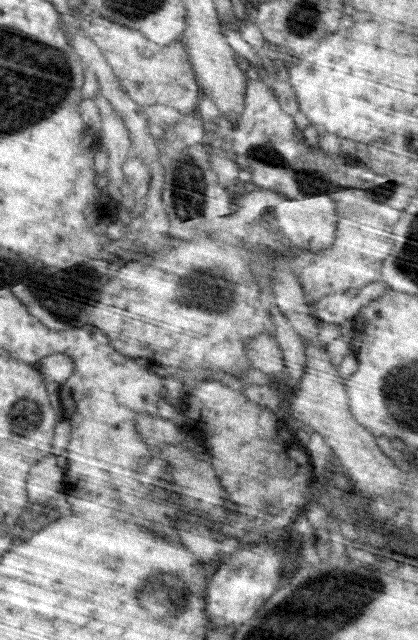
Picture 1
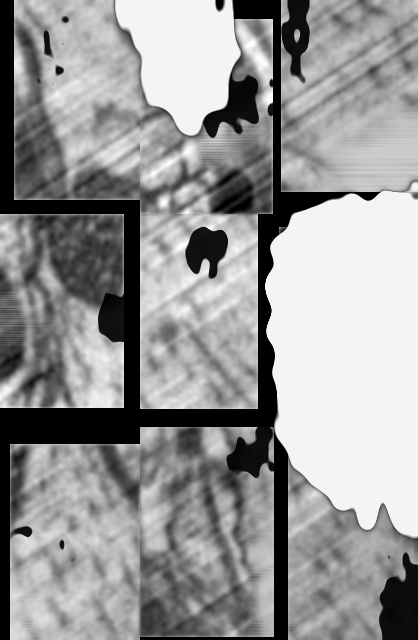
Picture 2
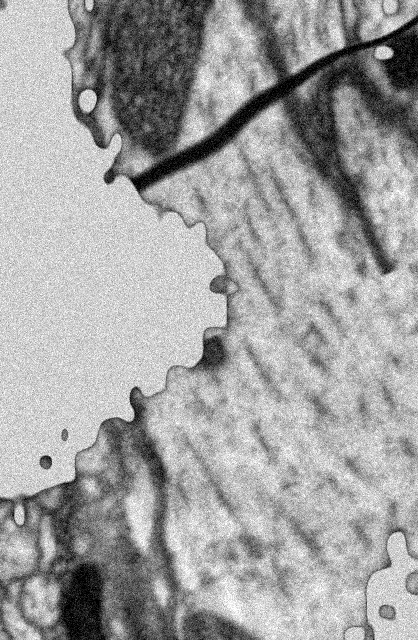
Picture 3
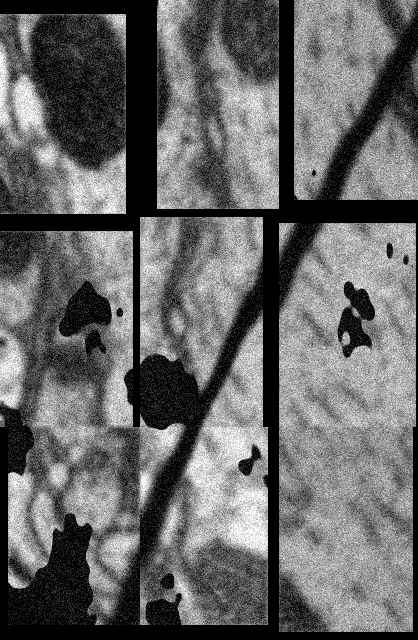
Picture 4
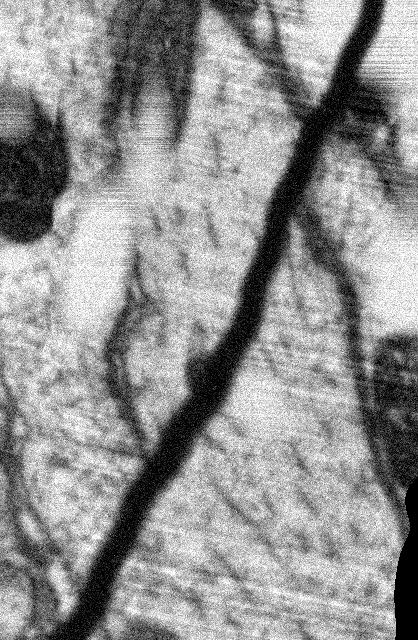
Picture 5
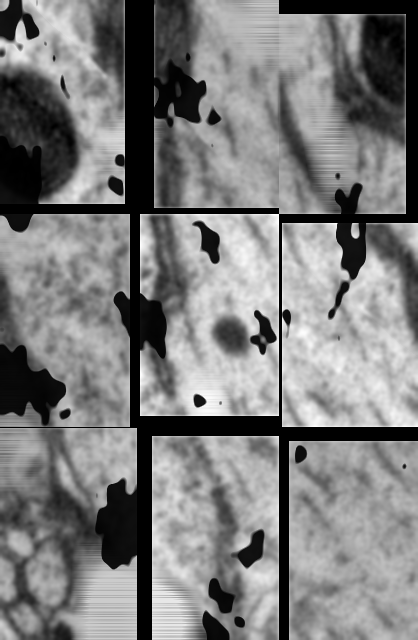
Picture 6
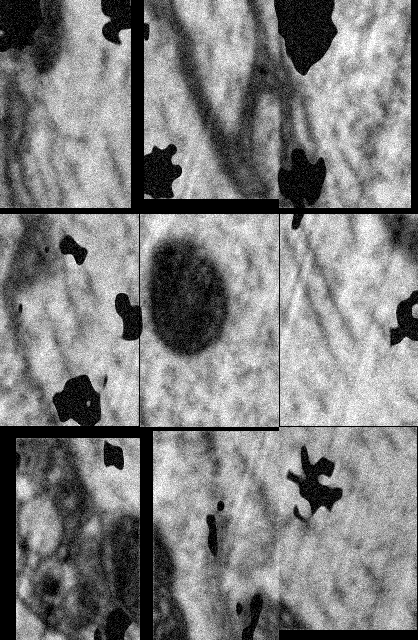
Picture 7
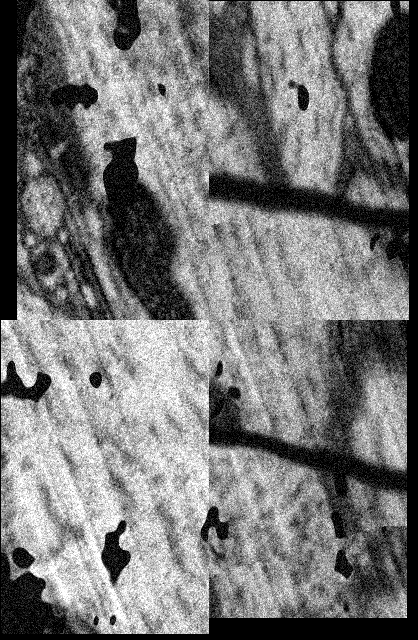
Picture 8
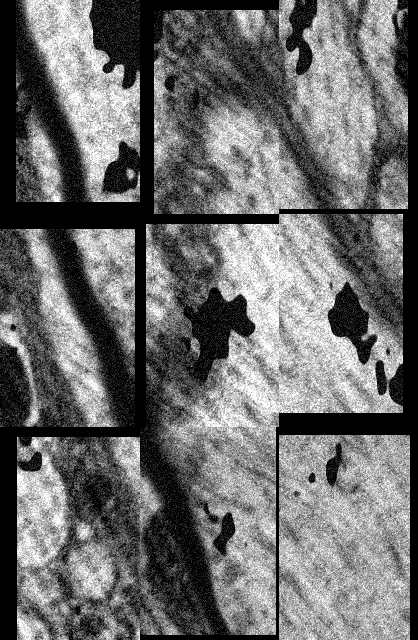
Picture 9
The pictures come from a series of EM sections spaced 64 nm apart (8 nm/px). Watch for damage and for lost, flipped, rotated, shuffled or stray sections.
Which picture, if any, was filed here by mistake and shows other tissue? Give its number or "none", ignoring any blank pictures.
1

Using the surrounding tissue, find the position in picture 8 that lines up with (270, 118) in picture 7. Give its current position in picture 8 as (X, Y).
(358, 182)

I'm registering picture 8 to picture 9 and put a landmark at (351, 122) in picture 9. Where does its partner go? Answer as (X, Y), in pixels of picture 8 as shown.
(321, 159)

